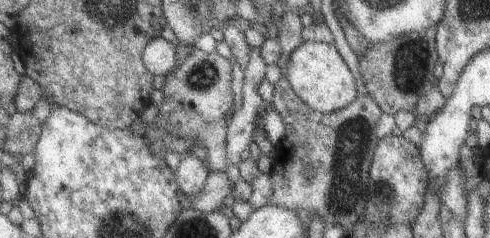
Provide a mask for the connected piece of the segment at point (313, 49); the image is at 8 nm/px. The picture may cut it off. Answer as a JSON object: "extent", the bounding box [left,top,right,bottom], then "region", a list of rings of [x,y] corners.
{"extent":[284,41,359,114],"region":[[[302,41],[290,54],[284,74],[296,96],[316,112],[330,114],[342,110],[359,95],[354,75],[333,44]]]}

